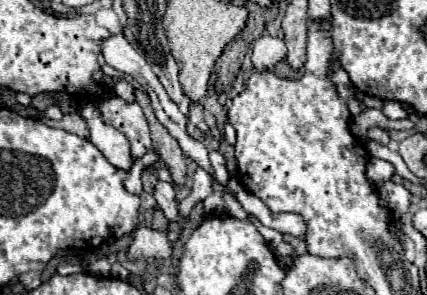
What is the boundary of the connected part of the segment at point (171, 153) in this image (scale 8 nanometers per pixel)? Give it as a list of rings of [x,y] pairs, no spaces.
[[[134,90],[134,96],[136,96],[136,102],[144,108],[146,120],[148,120],[148,124],[150,124],[154,150],[160,154],[160,158],[162,158],[162,160],[166,162],[166,166],[170,168],[170,174],[172,174],[174,182],[182,186],[184,180],[186,180],[186,156],[184,156],[184,152],[180,150],[176,138],[170,136],[168,130],[156,120],[148,96],[146,96],[142,90]]]

